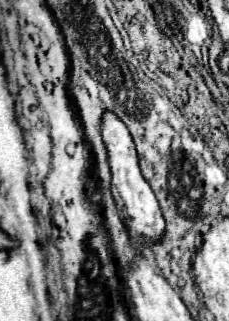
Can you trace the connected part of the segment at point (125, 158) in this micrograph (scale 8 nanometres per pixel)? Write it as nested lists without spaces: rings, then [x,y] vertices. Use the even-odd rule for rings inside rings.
[[[106,111],[102,115],[102,141],[106,145],[108,151],[108,163],[110,163],[110,171],[114,175],[112,181],[112,197],[116,201],[116,209],[120,213],[120,217],[124,217],[126,227],[130,229],[130,237],[132,243],[136,243],[138,237],[144,237],[148,243],[158,241],[164,233],[164,217],[160,211],[160,205],[154,197],[154,191],[150,189],[150,185],[146,183],[146,179],[140,173],[138,167],[138,155],[134,149],[134,141],[130,137],[128,127],[110,111]]]

